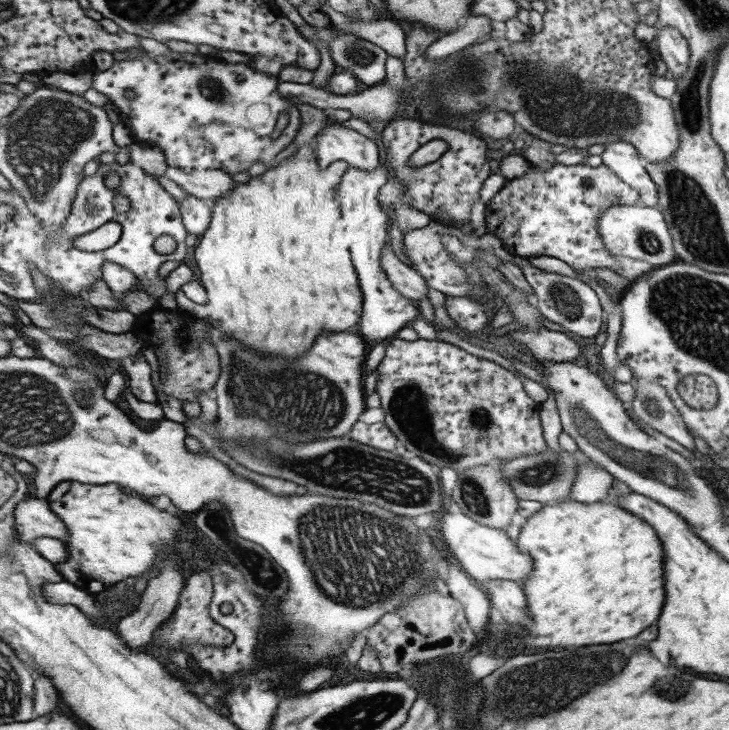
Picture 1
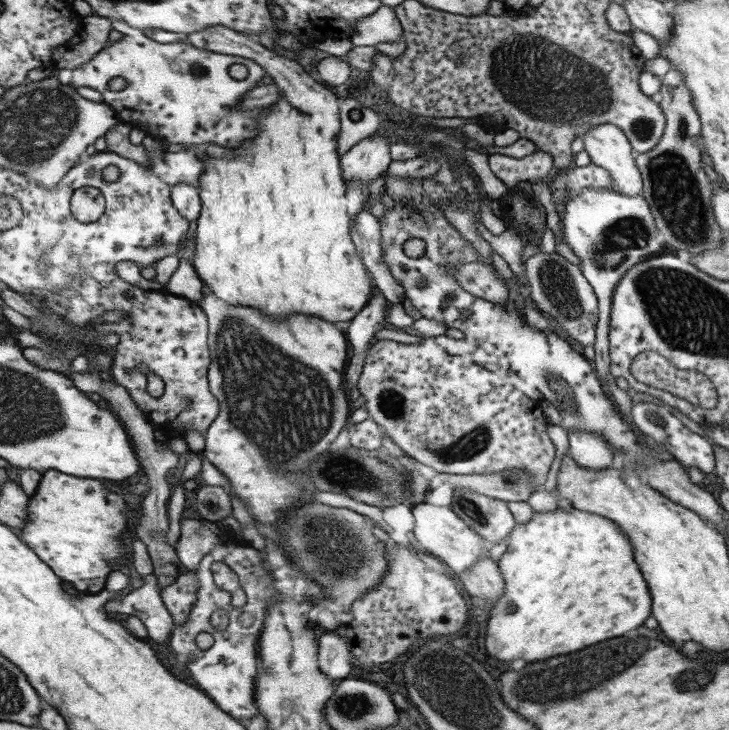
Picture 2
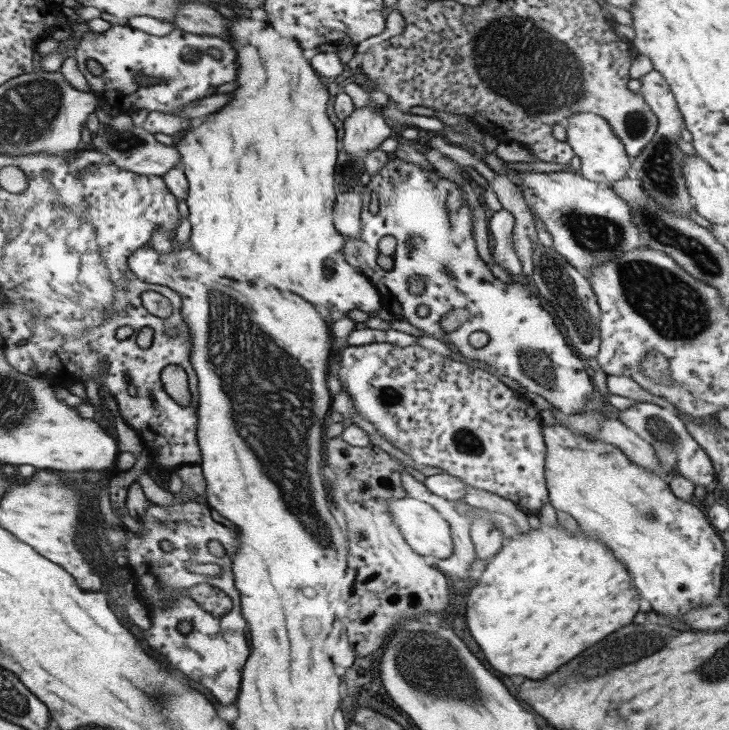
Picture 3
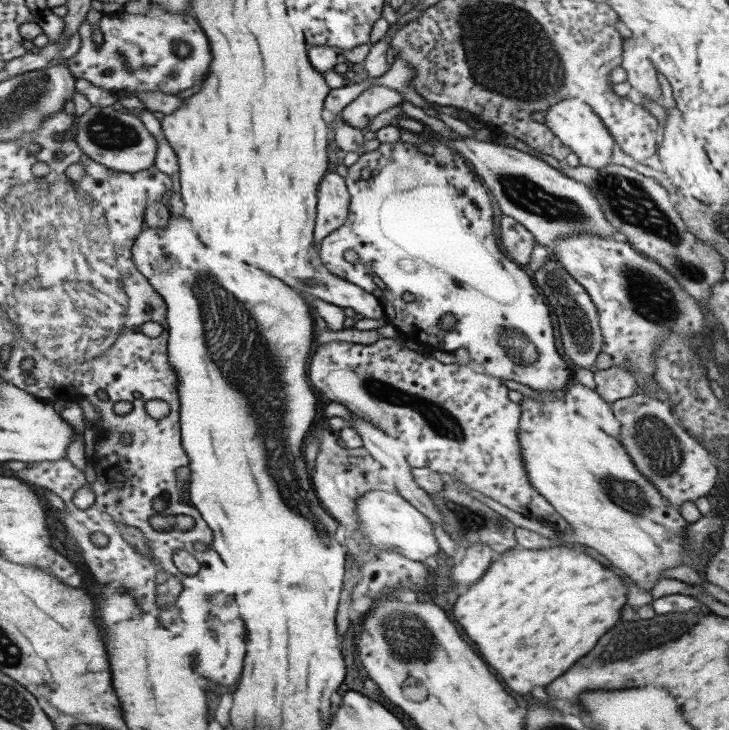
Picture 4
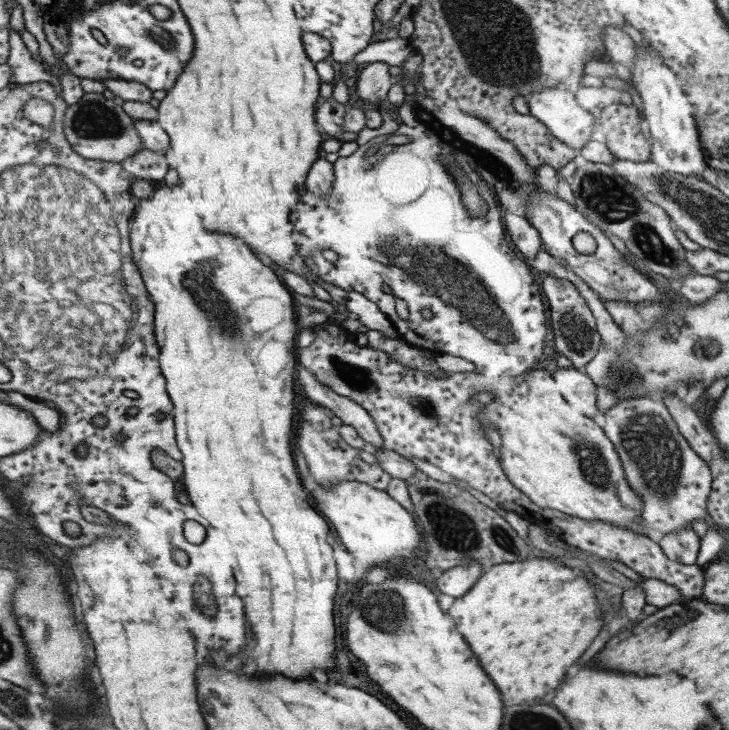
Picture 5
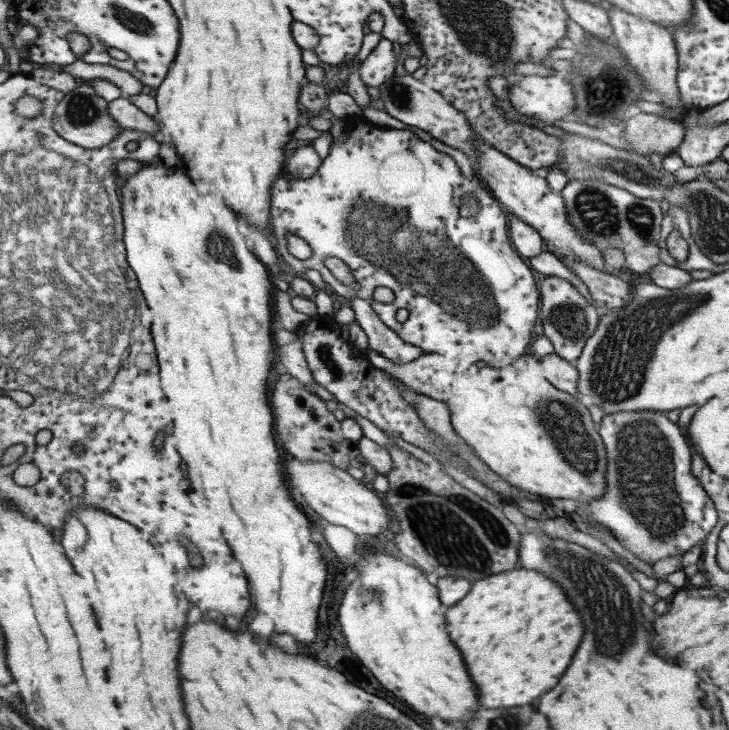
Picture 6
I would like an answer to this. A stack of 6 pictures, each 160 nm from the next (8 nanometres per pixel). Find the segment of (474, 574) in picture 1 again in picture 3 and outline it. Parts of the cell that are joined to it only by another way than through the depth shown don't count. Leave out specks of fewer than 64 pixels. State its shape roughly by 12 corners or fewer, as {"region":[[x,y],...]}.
{"region":[[407,496],[388,509],[421,556],[455,552],[452,525],[430,504]]}

